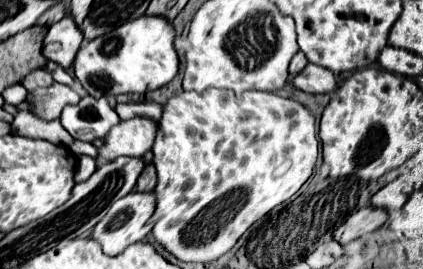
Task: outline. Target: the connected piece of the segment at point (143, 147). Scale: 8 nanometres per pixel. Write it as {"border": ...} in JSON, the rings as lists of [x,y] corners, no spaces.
{"border":[[[128,119],[120,121],[104,139],[104,145],[98,147],[96,163],[104,165],[116,157],[142,157],[150,151],[156,135],[156,121],[152,119]]]}

